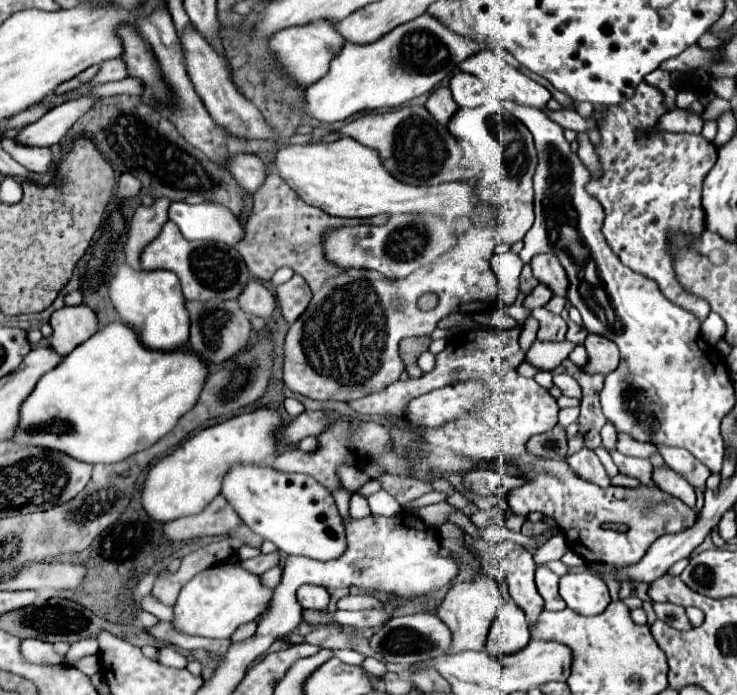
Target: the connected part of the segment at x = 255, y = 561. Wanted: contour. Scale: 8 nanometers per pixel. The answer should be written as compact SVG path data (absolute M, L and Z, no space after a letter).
M272 552L272 554L260 554L256 558L248 558L248 560L240 560L238 566L242 566L244 570L252 572L252 574L258 574L262 576L266 570L274 568L278 564L278 554Z

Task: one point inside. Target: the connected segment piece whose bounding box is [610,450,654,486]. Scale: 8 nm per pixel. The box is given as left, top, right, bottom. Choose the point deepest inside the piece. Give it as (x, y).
(639, 468)

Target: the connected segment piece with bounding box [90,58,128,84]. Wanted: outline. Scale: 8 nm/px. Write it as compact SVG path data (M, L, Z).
M114 58L114 60L106 60L100 68L100 72L96 74L96 78L90 82L90 84L100 84L100 82L112 82L112 80L122 80L126 78L126 66L120 58Z

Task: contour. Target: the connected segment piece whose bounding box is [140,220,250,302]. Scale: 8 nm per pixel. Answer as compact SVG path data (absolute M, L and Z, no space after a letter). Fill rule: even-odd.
M166 222L162 232L144 248L142 252L142 268L144 270L170 270L178 276L184 298L186 300L238 300L238 294L250 282L250 274L246 262L232 246L224 246L222 242L198 242L186 240L174 222Z

